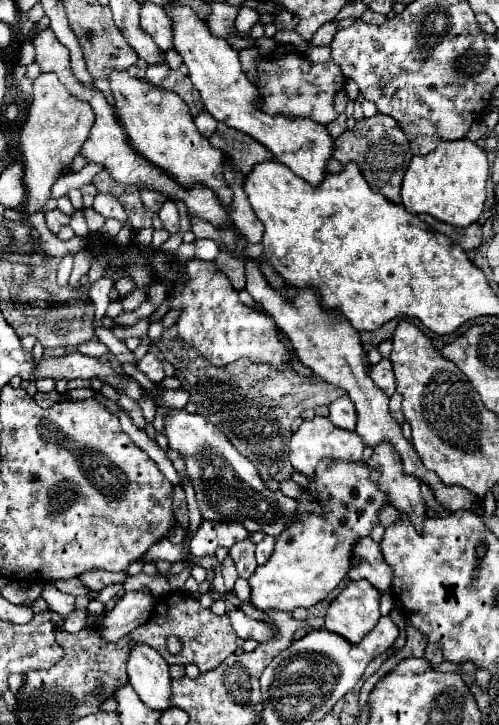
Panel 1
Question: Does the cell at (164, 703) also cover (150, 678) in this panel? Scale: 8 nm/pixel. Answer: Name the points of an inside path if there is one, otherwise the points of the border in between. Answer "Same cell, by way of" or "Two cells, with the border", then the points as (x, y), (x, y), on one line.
Same cell, by way of (157, 692)

